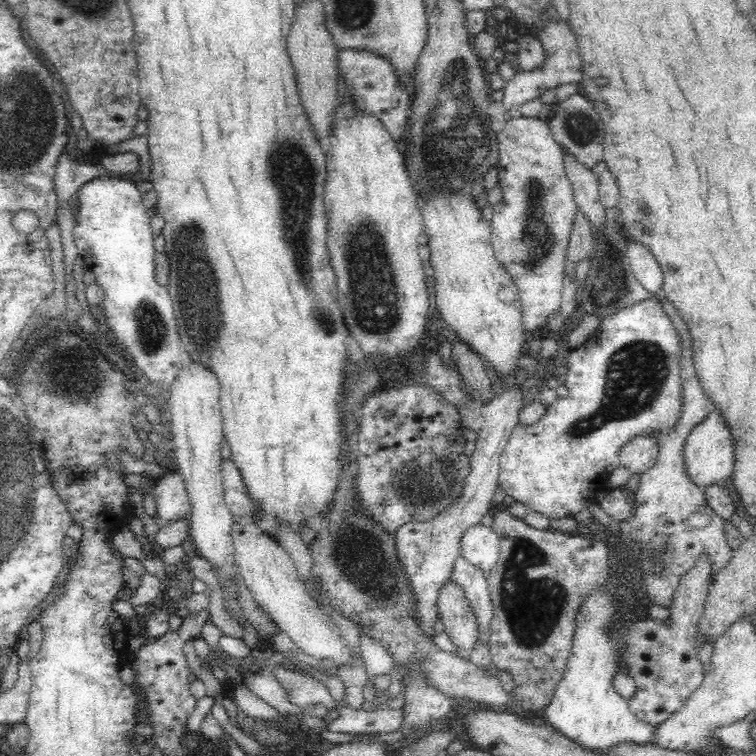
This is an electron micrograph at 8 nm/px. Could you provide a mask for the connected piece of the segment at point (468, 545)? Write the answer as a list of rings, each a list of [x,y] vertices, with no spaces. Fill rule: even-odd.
[[[481,522],[470,526],[460,538],[461,555],[488,577],[498,562],[499,538],[490,526]]]

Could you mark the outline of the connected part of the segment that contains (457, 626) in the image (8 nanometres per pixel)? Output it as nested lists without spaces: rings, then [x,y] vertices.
[[[444,583],[437,596],[438,618],[445,626],[447,639],[454,650],[466,652],[478,640],[478,623],[472,605],[464,594],[464,589],[452,583]]]

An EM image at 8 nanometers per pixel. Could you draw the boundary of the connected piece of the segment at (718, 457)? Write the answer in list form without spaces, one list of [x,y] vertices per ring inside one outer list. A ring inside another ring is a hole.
[[[717,409],[703,418],[698,426],[692,428],[688,438],[684,441],[683,457],[689,479],[696,486],[705,488],[716,482],[727,482],[733,473],[734,447],[732,433],[724,423],[722,413]]]

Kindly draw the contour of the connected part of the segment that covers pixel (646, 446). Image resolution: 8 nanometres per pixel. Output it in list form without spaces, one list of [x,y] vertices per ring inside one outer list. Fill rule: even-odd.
[[[639,435],[622,446],[619,461],[631,473],[643,473],[655,465],[658,455],[659,446],[656,439],[648,435]]]

